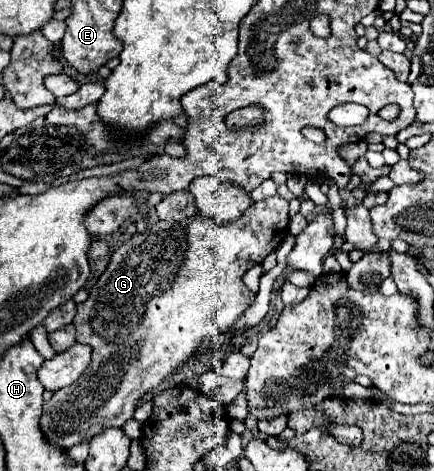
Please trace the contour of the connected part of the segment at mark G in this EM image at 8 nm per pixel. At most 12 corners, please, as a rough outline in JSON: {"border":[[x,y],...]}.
{"border":[[288,202],[160,220],[76,306],[92,348],[44,402],[70,450],[254,302]]}

